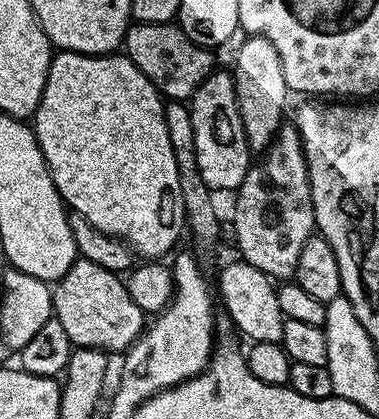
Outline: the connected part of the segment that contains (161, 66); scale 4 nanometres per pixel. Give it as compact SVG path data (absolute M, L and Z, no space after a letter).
M174 23L165 25L131 24L126 31L124 53L132 63L136 63L139 71L158 88L159 94L171 101L189 102L194 92L216 69L215 54L204 48L203 45L192 43L192 39L188 39L188 35L184 35L182 28Z

